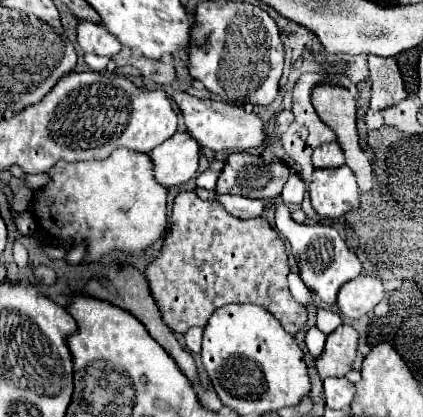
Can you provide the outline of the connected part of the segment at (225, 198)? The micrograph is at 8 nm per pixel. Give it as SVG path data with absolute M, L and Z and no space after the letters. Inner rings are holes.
M216 194L216 200L226 208L228 214L232 214L236 218L258 218L264 212L262 200L240 198L240 196L232 196L232 194Z

